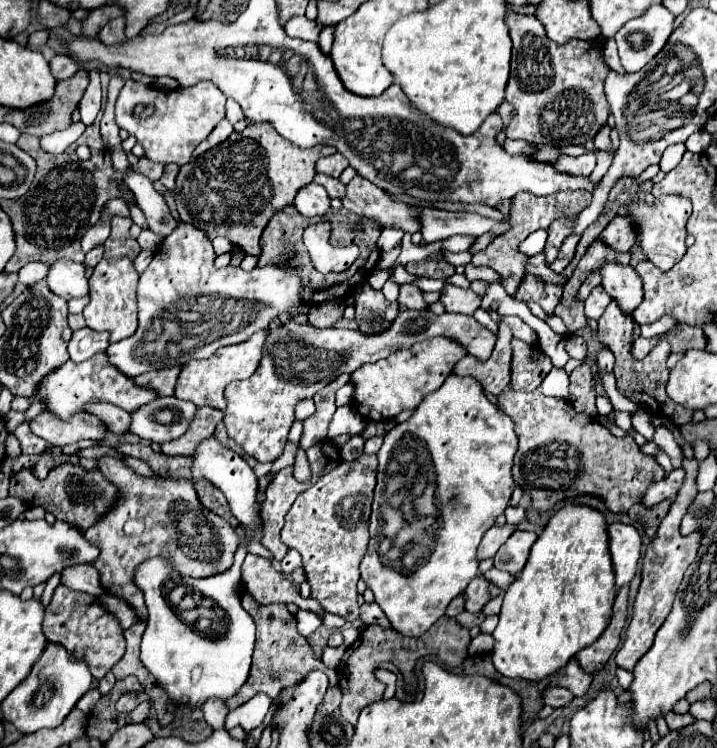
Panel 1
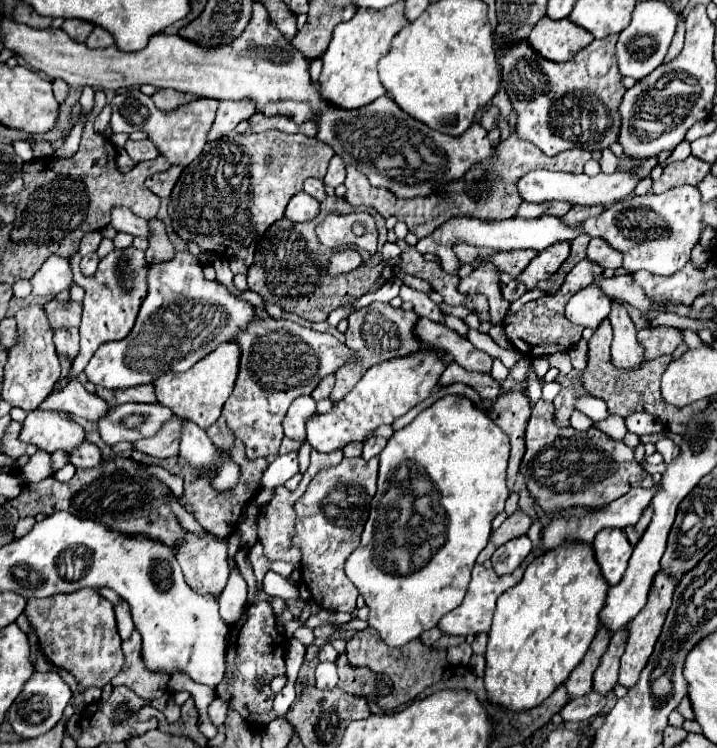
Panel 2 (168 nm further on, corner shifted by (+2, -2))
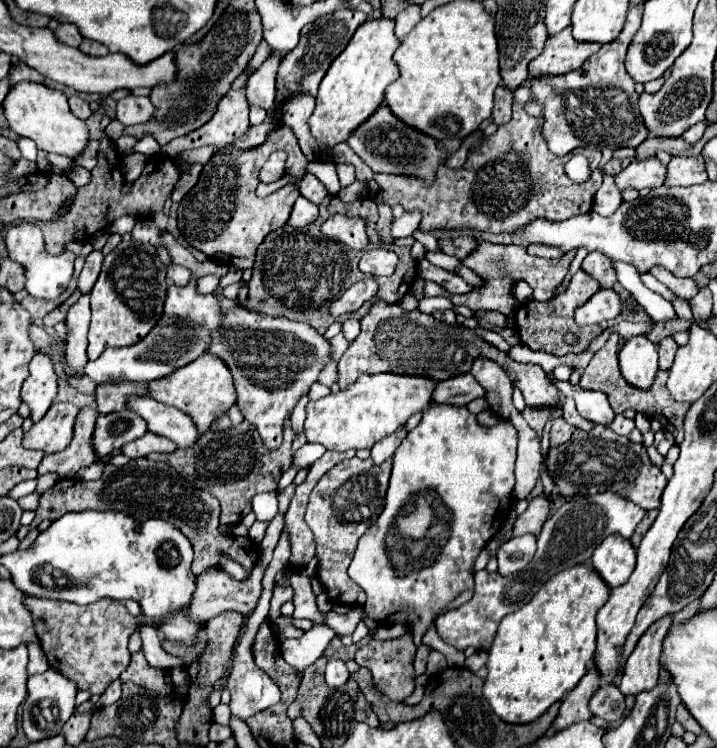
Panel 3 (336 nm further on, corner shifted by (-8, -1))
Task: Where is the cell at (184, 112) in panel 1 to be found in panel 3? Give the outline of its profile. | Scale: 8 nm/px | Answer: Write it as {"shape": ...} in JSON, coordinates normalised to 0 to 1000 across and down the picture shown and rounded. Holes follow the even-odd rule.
{"shape":[[[181,126],[170,134],[165,134],[165,139],[162,139],[162,160],[176,168],[204,163],[209,155],[212,155],[212,139],[206,136],[204,128]]]}

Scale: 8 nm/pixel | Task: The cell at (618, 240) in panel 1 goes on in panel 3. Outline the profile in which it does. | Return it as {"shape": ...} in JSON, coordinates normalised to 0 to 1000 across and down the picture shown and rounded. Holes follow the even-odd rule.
{"shape":[[[823,337],[815,350],[812,350],[812,361],[817,366],[823,366],[834,380],[837,385],[848,385],[848,374],[854,377],[854,382],[859,380],[856,369],[848,369],[848,366],[856,366],[856,358],[854,358],[854,350],[848,342],[842,340],[834,340],[834,337]]]}

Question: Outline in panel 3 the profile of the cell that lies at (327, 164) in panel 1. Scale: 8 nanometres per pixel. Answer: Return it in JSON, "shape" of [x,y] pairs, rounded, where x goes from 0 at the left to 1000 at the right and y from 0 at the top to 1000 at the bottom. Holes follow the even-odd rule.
{"shape":[[[469,219],[469,230],[471,230],[471,241],[474,241],[477,251],[497,241],[494,238],[494,225],[488,219]]]}

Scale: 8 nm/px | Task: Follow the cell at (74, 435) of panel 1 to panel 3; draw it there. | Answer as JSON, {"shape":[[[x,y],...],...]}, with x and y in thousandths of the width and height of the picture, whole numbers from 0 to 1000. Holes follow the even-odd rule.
{"shape":[[[73,540],[64,556],[33,580],[31,596],[39,602],[59,602],[64,607],[89,602],[100,588],[106,553],[109,545],[103,540]]]}

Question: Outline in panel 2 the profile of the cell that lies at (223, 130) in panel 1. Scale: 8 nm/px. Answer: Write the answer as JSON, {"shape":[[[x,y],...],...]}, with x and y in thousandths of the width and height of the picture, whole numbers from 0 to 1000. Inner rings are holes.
{"shape":[[[307,135],[301,162],[290,178],[290,189],[301,189],[307,183],[315,183],[321,175],[326,175],[326,170],[338,159],[346,159],[351,154],[354,154],[354,138],[349,138],[349,135],[338,135],[338,138]]]}

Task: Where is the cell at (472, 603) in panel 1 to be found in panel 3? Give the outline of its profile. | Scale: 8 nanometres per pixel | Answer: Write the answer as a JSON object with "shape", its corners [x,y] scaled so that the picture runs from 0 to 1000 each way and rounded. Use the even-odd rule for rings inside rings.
{"shape":[[[837,658],[826,663],[801,663],[792,671],[787,671],[759,701],[753,717],[750,717],[750,735],[748,746],[725,765],[711,770],[697,770],[695,765],[683,767],[678,762],[669,762],[661,767],[661,797],[650,807],[644,807],[636,816],[628,816],[616,821],[608,829],[611,848],[619,858],[633,864],[636,869],[664,866],[681,872],[692,848],[692,840],[697,829],[725,816],[731,807],[736,807],[745,794],[778,765],[798,759],[803,754],[820,754],[826,738],[831,730],[851,714],[865,714],[870,719],[879,719],[890,698],[898,693],[901,682],[879,671],[876,666],[859,660],[859,658]]]}

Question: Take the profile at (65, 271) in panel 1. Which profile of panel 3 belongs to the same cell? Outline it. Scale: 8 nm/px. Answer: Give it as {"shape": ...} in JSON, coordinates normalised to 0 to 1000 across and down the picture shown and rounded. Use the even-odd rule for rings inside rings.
{"shape":[[[31,297],[31,299],[22,299],[17,302],[11,310],[8,310],[8,332],[11,332],[11,342],[33,356],[33,366],[36,366],[36,390],[47,398],[61,398],[61,401],[75,401],[81,398],[95,377],[100,374],[100,364],[103,364],[103,340],[100,337],[89,337],[89,340],[70,340],[64,337],[61,332],[61,318],[59,318],[59,310],[56,305],[50,305],[47,299],[39,299],[39,297]]]}

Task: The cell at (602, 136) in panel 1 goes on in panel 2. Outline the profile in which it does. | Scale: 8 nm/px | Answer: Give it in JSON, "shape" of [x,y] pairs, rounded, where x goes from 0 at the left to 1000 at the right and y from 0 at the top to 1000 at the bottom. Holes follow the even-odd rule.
{"shape":[[[842,199],[837,221],[840,221],[842,231],[856,231],[856,229],[862,229],[862,210],[851,199]]]}

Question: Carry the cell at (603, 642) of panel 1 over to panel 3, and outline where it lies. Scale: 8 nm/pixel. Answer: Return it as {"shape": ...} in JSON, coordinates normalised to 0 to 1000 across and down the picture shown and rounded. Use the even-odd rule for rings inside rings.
{"shape":[[[823,896],[812,909],[809,914],[789,930],[789,936],[784,936],[781,941],[781,952],[770,968],[770,973],[778,979],[778,976],[787,976],[792,973],[795,968],[801,965],[809,965],[809,963],[823,963],[826,960],[826,952],[820,947],[820,939],[823,933],[828,930],[828,925],[837,920],[837,904],[834,904],[834,896]]]}

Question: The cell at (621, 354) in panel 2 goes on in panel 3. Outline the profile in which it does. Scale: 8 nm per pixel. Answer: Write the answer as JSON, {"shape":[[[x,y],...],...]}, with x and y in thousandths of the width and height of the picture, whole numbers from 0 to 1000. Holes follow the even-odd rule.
{"shape":[[[898,449],[879,452],[865,468],[865,497],[884,519],[907,521],[918,497],[915,460]]]}

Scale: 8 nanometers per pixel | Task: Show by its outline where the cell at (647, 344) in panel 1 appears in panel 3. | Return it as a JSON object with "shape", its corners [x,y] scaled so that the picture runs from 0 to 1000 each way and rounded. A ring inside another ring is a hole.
{"shape":[[[937,449],[926,452],[921,460],[918,460],[918,473],[921,473],[921,495],[932,495],[940,484],[940,473],[946,468],[946,460],[940,457]]]}

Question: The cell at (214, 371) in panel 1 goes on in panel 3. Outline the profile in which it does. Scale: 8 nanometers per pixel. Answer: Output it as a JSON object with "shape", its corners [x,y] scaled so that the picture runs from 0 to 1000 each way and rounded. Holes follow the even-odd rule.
{"shape":[[[282,473],[262,489],[243,495],[237,503],[206,511],[204,519],[206,519],[206,529],[212,529],[215,535],[259,551],[271,561],[273,575],[279,580],[287,578],[293,572],[293,567],[312,551],[318,551],[318,545],[329,537],[324,500],[321,500],[318,489],[312,489],[312,484],[307,484],[307,479],[296,479],[296,473]]]}

